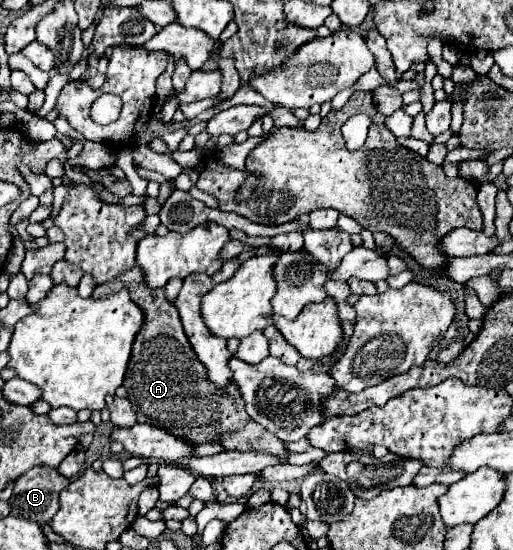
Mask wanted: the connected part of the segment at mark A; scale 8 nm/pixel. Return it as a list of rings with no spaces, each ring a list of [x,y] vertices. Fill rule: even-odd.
[[[135,266],[107,284],[99,284],[93,292],[93,298],[115,294],[121,288],[129,288],[131,300],[145,312],[145,324],[139,332],[139,338],[135,338],[133,354],[123,382],[129,394],[127,400],[133,408],[137,408],[137,420],[169,430],[171,434],[181,436],[191,444],[217,440],[219,432],[231,432],[231,428],[241,428],[247,420],[251,420],[243,408],[243,398],[239,396],[235,382],[231,388],[227,388],[227,392],[211,388],[207,372],[203,364],[199,364],[183,332],[175,304],[165,298],[165,290],[149,288],[145,284],[143,270]]]

